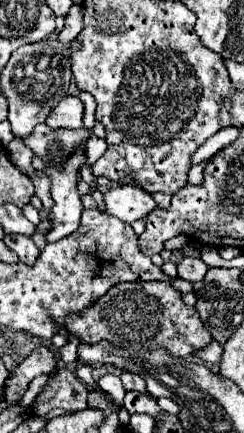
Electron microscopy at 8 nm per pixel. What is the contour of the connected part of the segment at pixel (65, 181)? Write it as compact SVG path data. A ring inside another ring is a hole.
M85 143L79 145L67 157L67 161L63 161L61 167L51 167L49 163L45 163L39 157L33 159L33 167L37 171L47 173L47 177L51 179L51 197L55 203L51 209L53 225L47 235L47 243L59 241L79 229L83 205L81 205L81 195L77 191L77 175L81 171L81 167L85 165L85 159L87 159Z

